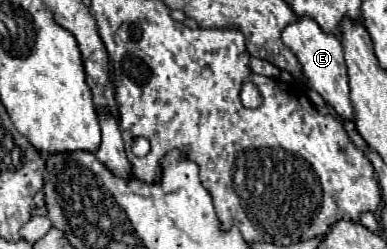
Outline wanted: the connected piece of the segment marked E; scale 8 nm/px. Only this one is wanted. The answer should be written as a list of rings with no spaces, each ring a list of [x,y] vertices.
[[[298,18],[294,24],[286,26],[282,32],[282,42],[296,54],[298,62],[302,64],[308,88],[316,90],[334,108],[340,120],[354,120],[356,114],[350,102],[350,88],[348,88],[342,42],[332,34],[324,34],[312,18]]]

